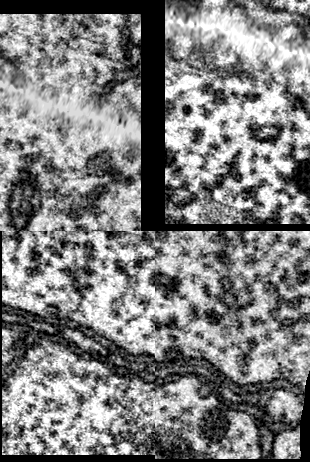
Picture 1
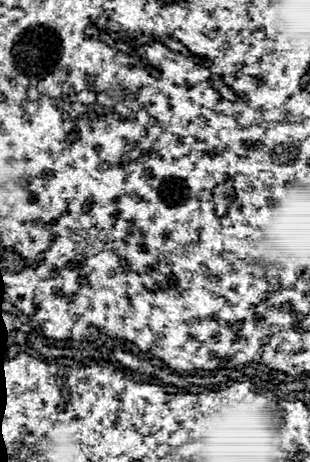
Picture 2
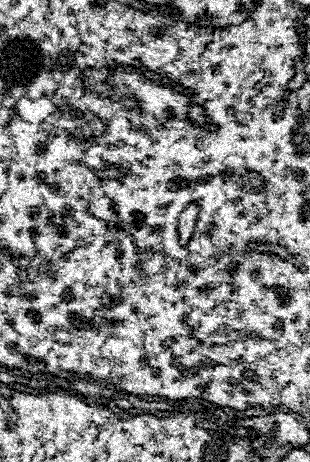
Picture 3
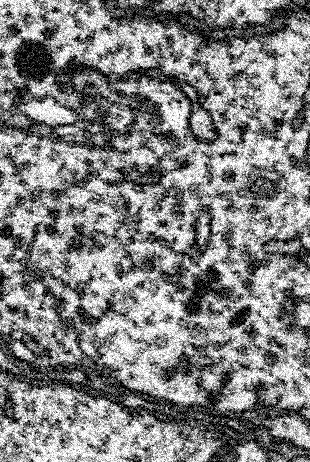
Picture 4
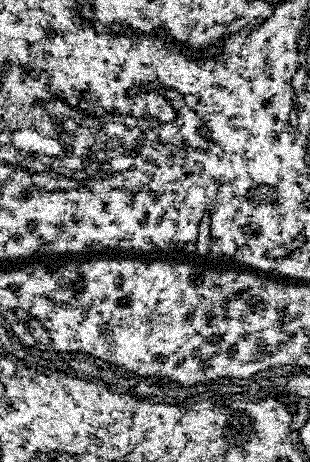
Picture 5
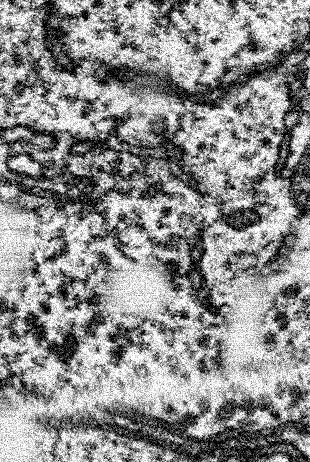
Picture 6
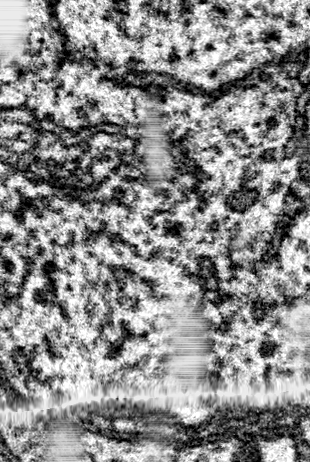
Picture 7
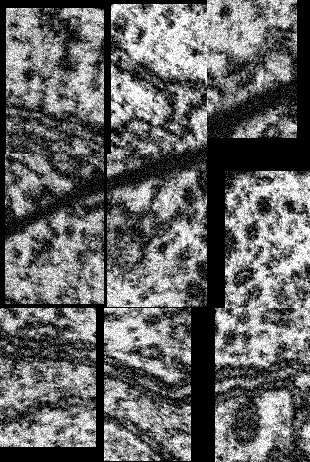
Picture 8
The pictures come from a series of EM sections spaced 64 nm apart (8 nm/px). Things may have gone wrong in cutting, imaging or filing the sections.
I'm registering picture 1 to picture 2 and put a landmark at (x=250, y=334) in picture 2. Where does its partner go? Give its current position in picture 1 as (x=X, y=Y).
(x=202, y=331)

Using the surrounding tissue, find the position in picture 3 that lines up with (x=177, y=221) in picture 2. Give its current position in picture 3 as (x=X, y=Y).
(x=141, y=250)

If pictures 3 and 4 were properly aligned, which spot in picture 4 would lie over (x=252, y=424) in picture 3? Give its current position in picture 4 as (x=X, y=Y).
(x=260, y=433)

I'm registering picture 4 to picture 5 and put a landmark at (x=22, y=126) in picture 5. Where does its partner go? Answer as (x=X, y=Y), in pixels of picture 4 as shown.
(x=29, y=101)

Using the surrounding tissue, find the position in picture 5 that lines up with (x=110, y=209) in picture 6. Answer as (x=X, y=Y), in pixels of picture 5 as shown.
(x=126, y=188)

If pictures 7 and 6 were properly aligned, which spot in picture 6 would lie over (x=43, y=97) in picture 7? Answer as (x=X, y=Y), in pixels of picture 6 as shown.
(x=37, y=119)

